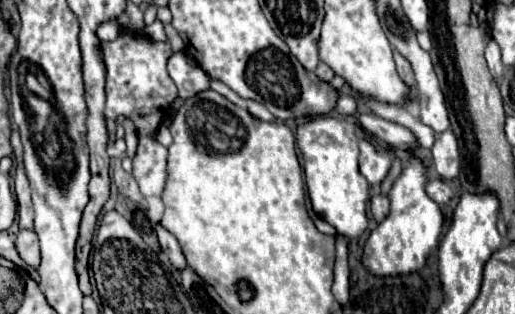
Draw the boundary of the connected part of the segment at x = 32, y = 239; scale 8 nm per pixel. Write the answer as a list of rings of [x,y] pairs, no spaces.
[[[21,229],[19,231],[17,251],[31,267],[39,265],[39,239],[35,237],[35,231],[31,231],[31,229]]]

